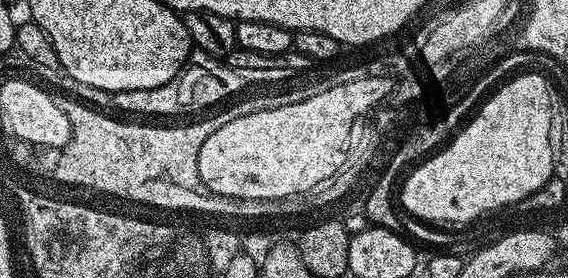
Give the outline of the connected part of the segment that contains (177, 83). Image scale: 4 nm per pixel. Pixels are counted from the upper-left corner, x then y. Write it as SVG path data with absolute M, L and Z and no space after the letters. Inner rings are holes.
M185 65L183 70L166 80L158 88L146 88L145 90L120 90L111 95L110 101L120 110L133 110L133 115L157 114L157 119L172 120L175 114L192 114L195 110L207 111L209 108L216 108L225 100L233 97L232 89L239 84L241 75L235 70L216 66L192 66ZM224 98L224 99L223 99ZM207 106L210 106L207 108Z

